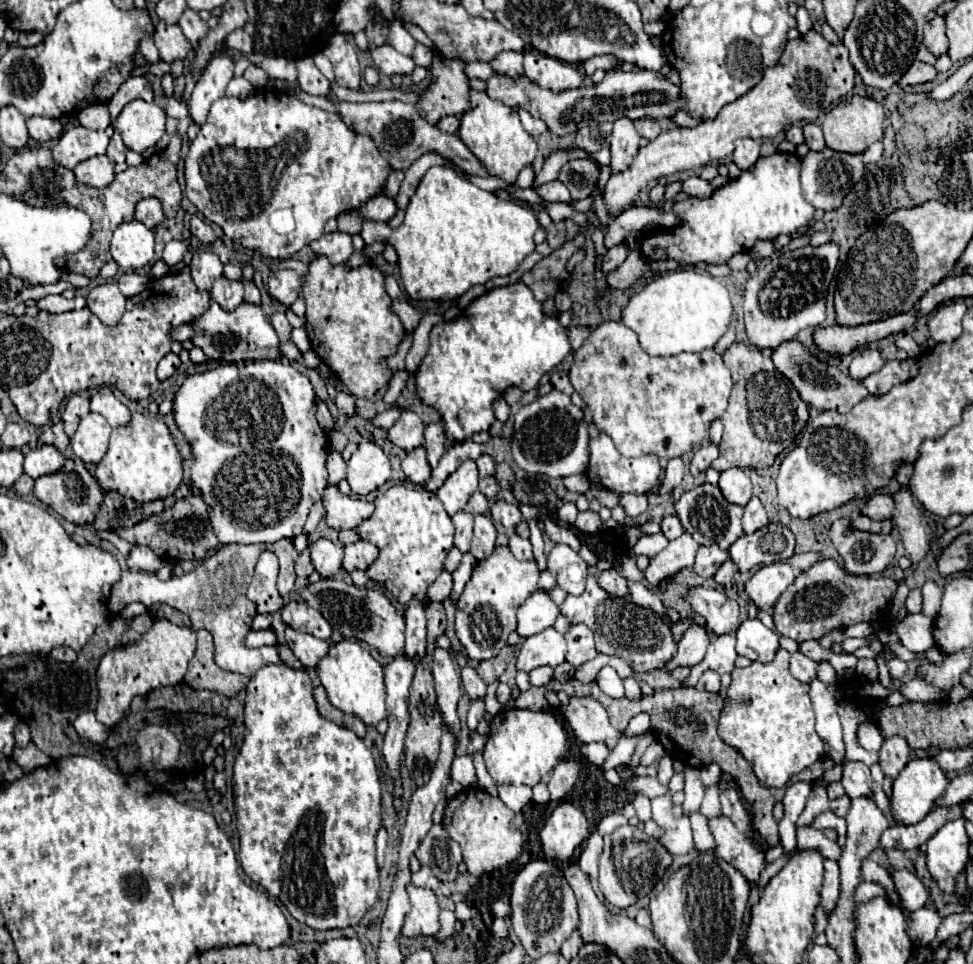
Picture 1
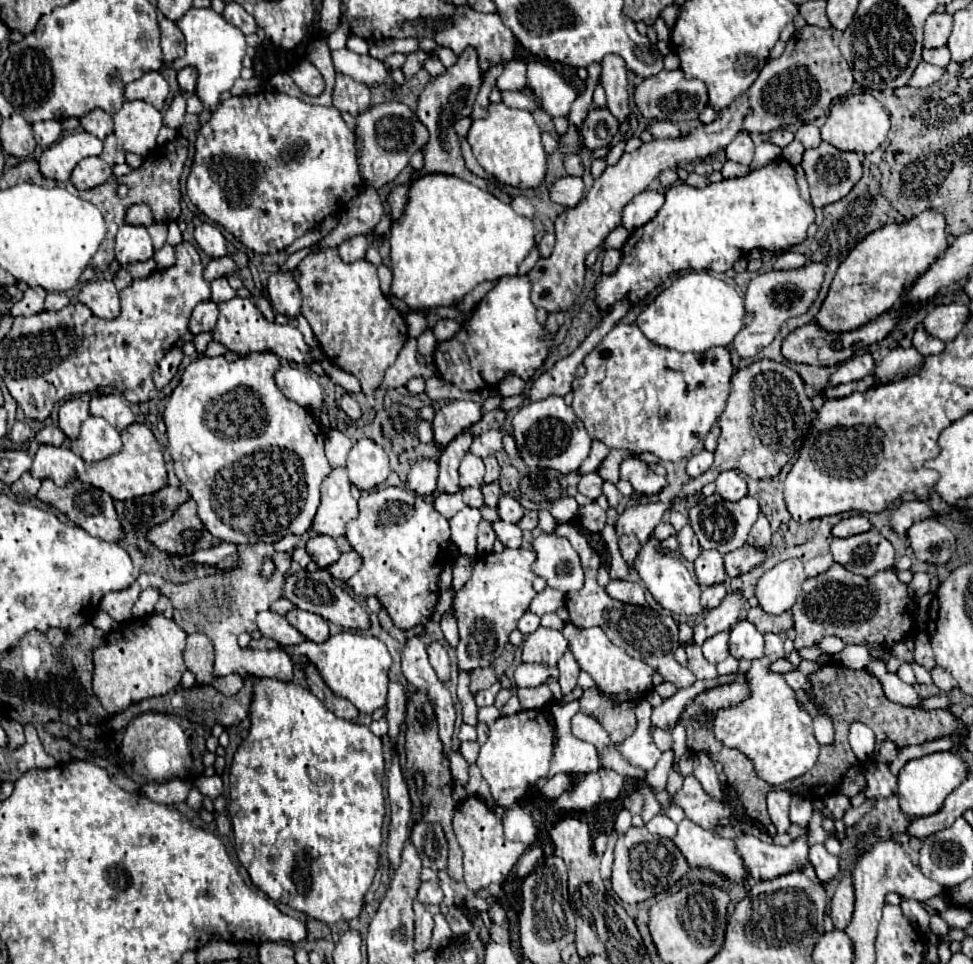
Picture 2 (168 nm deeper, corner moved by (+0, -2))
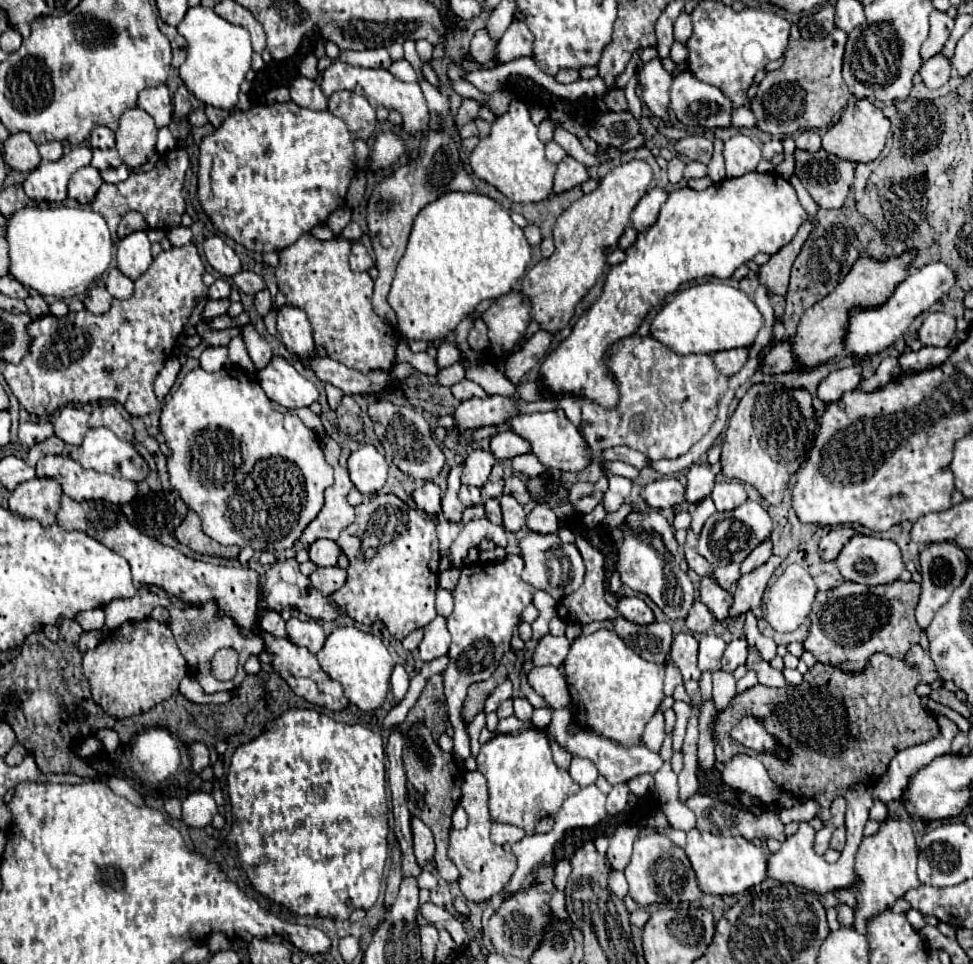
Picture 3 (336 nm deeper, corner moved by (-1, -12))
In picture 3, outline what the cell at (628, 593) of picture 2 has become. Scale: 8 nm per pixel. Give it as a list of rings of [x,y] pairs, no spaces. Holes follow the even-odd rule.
[[[620,596],[618,604],[616,604],[616,612],[620,612],[626,620],[632,620],[636,624],[652,624],[654,622],[652,610],[638,596]]]

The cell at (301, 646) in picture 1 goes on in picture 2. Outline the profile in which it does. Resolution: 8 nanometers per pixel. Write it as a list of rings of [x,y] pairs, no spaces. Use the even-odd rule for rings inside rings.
[[[271,610],[257,614],[257,626],[265,638],[273,638],[277,644],[299,644],[305,638],[299,630],[295,630],[285,616],[275,614]]]

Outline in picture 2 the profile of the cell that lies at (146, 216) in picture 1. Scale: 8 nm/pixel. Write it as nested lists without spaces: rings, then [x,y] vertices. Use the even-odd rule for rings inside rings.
[[[135,204],[127,210],[127,216],[125,216],[125,222],[127,224],[141,224],[141,226],[149,226],[153,224],[153,214],[149,210],[147,204]]]

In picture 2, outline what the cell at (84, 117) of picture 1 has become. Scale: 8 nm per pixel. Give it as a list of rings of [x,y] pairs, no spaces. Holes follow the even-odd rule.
[[[91,110],[87,116],[81,118],[81,126],[89,132],[89,134],[95,134],[97,138],[105,140],[105,136],[109,136],[113,132],[113,118],[103,112],[103,110]]]

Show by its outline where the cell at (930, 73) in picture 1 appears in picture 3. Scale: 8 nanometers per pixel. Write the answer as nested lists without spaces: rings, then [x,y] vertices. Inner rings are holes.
[[[938,54],[938,56],[934,56],[934,58],[930,58],[930,60],[926,60],[922,64],[922,68],[918,72],[918,78],[924,82],[926,88],[936,90],[936,88],[940,88],[940,86],[944,86],[948,82],[948,78],[950,78],[950,62]]]

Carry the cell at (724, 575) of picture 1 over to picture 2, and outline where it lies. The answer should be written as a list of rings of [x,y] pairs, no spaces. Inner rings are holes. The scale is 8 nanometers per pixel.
[[[715,584],[715,586],[701,586],[701,602],[705,610],[711,610],[715,606],[721,604],[721,600],[727,594],[727,586],[725,584]]]

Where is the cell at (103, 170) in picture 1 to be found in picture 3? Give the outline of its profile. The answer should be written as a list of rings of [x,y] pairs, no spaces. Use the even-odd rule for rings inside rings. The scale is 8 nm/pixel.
[[[84,166],[72,174],[68,184],[68,198],[78,200],[80,204],[90,204],[102,182],[104,180],[94,166]]]

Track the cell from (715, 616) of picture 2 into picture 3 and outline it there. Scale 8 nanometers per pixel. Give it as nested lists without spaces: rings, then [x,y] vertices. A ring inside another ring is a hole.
[[[772,556],[766,564],[744,574],[738,580],[738,588],[734,592],[734,602],[730,606],[730,614],[722,620],[722,626],[732,626],[740,614],[746,614],[748,610],[754,610],[760,606],[760,598],[764,594],[766,582],[772,576],[772,572],[776,570],[776,566],[780,566],[780,562],[782,562],[782,558]]]

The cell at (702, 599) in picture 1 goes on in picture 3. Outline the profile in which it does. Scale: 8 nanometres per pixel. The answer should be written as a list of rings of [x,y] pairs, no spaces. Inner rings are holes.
[[[632,512],[626,516],[624,544],[620,546],[618,572],[622,584],[646,594],[670,620],[686,618],[694,604],[694,586],[680,568],[680,552],[672,526],[658,512]]]

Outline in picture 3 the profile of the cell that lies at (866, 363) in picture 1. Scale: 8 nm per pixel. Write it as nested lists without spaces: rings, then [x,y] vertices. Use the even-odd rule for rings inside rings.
[[[854,364],[850,368],[842,368],[838,372],[832,372],[828,374],[820,386],[818,386],[818,396],[822,402],[830,404],[830,402],[836,402],[840,400],[840,396],[844,392],[852,392],[862,380],[862,366],[860,364]]]

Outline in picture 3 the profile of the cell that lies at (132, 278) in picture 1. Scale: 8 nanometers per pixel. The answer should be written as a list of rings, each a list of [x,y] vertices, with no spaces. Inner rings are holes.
[[[114,268],[108,272],[106,288],[114,298],[130,298],[134,292],[134,282],[130,278],[126,278],[118,268]]]

